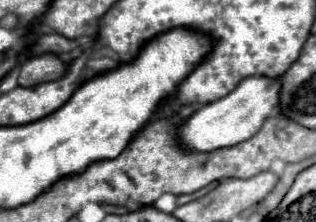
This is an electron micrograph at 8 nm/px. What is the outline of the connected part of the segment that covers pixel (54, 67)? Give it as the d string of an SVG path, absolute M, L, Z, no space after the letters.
M41 54L35 58L29 58L21 64L19 72L19 86L31 88L39 82L51 82L55 78L61 78L65 74L65 62L59 60L55 54Z

